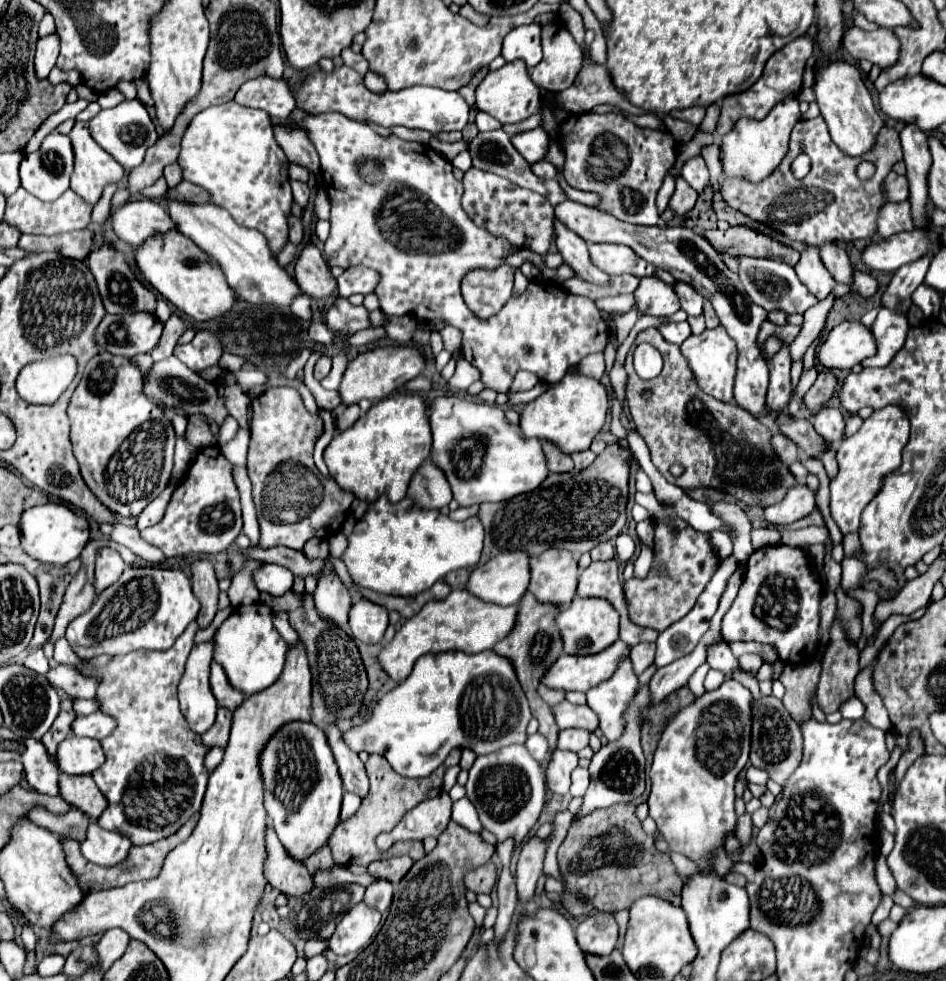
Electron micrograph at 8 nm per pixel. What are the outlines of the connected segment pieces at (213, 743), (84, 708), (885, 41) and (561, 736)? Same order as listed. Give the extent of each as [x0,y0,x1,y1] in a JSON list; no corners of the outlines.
[[202,707,232,749],[74,699,98,715],[842,27,900,69],[558,729,590,751]]

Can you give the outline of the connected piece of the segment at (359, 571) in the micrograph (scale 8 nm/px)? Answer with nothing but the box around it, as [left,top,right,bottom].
[342,497,484,597]

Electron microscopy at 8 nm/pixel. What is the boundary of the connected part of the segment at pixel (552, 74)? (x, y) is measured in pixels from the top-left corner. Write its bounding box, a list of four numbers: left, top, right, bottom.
[532,21,582,93]

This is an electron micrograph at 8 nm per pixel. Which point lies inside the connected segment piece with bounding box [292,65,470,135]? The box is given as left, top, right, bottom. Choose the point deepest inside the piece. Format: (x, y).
(343, 90)

